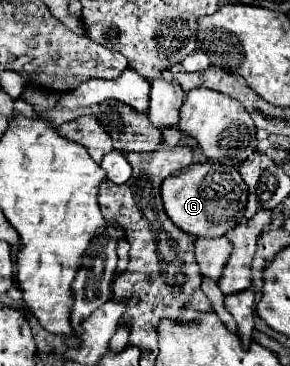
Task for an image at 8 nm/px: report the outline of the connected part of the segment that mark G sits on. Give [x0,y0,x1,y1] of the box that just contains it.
[162,163,248,237]

